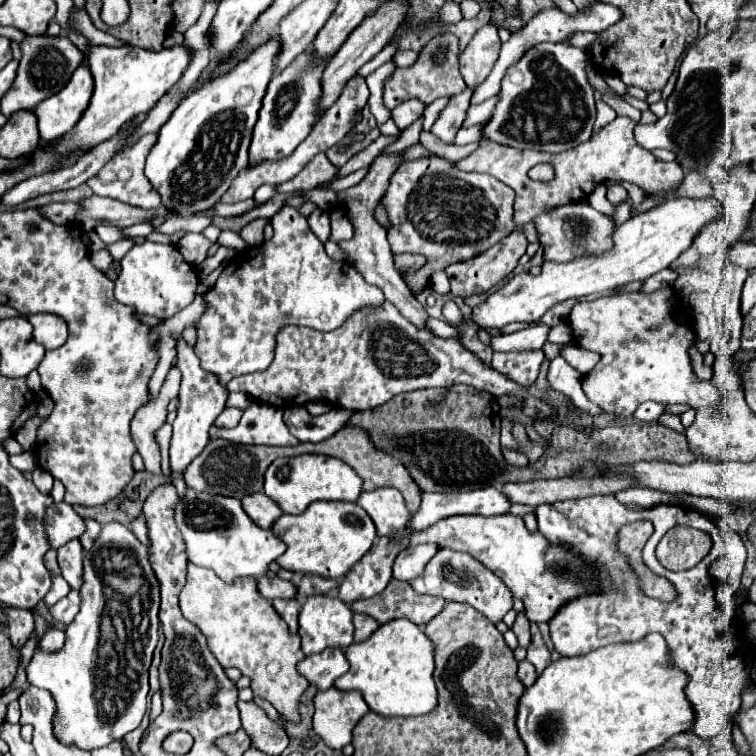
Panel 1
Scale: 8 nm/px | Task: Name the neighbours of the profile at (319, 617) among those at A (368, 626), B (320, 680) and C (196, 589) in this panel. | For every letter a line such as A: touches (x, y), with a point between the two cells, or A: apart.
A: touches (353, 628)
B: touches (325, 648)
C: touches (301, 645)

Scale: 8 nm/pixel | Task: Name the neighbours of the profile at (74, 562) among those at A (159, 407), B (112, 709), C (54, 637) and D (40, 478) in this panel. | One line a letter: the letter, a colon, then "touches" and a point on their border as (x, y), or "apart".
A: apart
B: touches (83, 570)
C: apart
D: apart

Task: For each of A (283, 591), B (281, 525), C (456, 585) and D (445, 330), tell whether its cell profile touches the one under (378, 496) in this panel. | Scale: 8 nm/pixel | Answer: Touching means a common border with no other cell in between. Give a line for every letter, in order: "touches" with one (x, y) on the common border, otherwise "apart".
A: apart
B: touches (369, 516)
C: apart
D: apart

